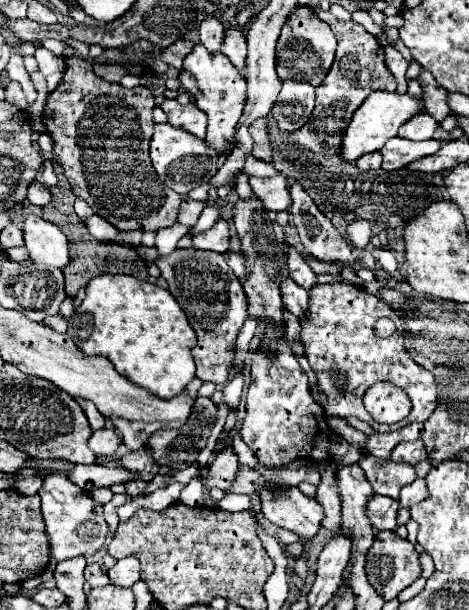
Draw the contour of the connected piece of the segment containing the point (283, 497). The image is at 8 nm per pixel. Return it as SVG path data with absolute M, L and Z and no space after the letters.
M288 487L278 493L272 493L266 489L266 491L262 491L260 497L262 497L264 517L270 523L296 533L300 537L300 541L304 543L306 554L296 561L294 569L305 583L308 571L306 556L309 550L307 545L318 533L320 523L324 519L324 511L322 511L320 503L316 499L302 495L298 487Z

